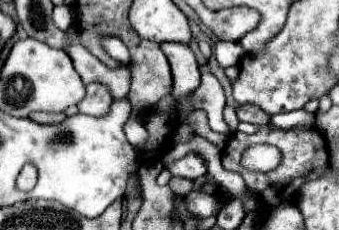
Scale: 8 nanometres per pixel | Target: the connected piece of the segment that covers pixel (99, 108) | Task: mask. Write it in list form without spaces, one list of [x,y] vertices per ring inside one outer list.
[[[90,83],[86,87],[86,99],[82,99],[82,103],[78,103],[78,109],[80,113],[84,115],[106,115],[106,111],[110,109],[110,103],[112,103],[112,95],[108,91],[106,85],[102,83]]]

